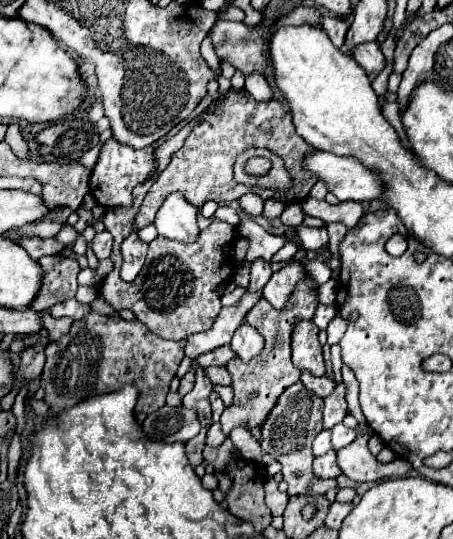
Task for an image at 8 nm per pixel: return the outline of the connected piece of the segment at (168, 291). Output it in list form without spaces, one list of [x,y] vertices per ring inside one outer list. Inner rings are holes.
[[[204,114],[194,118],[192,122],[188,122],[176,136],[172,136],[166,142],[162,142],[160,146],[156,146],[156,152],[158,152],[156,154],[156,172],[148,178],[148,182],[134,188],[132,206],[108,208],[108,212],[104,216],[106,230],[114,236],[114,248],[112,248],[112,256],[110,256],[114,262],[114,270],[104,278],[104,282],[100,286],[100,294],[114,306],[114,310],[122,310],[122,308],[132,310],[136,314],[136,318],[148,326],[148,330],[152,330],[154,334],[158,334],[166,340],[182,340],[182,338],[188,338],[188,334],[204,332],[216,320],[216,314],[222,308],[218,286],[230,278],[232,266],[234,266],[234,258],[230,254],[230,246],[234,242],[234,228],[226,222],[216,220],[216,222],[212,222],[210,228],[200,232],[198,240],[194,244],[172,242],[168,238],[158,236],[156,240],[150,242],[146,264],[134,282],[122,282],[122,278],[120,278],[120,266],[122,266],[120,244],[132,232],[135,215],[150,186],[162,172],[162,166],[168,164],[172,154],[182,148],[184,138],[190,134],[190,130],[202,118],[204,118]]]

